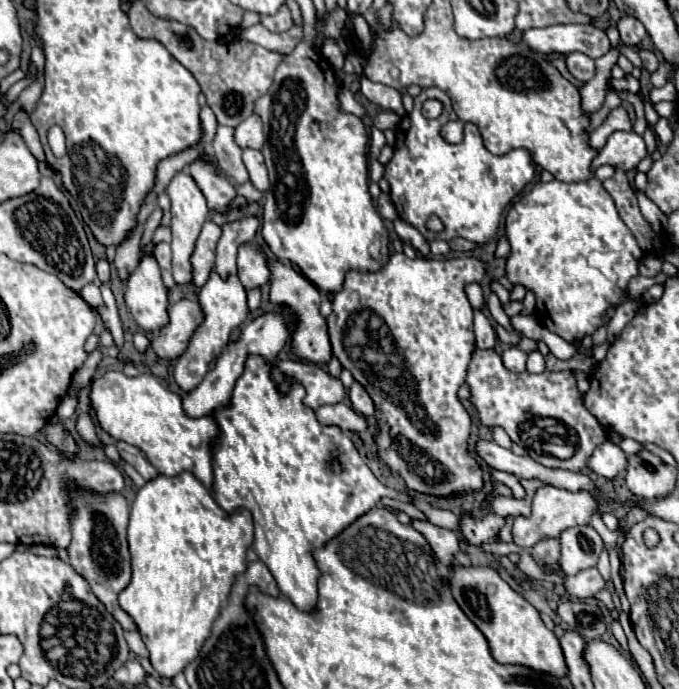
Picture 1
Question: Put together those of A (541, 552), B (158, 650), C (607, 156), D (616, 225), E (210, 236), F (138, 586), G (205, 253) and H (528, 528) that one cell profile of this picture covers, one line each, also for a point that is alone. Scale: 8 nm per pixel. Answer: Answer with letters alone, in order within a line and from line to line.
A
B F
C
D
E G
H

